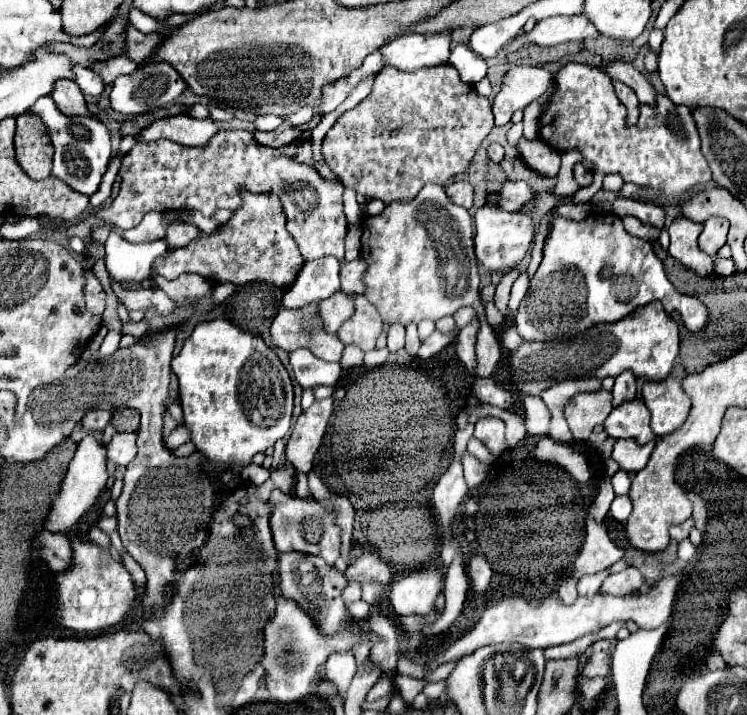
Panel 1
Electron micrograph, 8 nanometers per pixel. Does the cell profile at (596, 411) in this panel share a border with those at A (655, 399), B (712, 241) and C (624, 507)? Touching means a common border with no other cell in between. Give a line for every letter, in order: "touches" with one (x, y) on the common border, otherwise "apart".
A: apart
B: apart
C: apart

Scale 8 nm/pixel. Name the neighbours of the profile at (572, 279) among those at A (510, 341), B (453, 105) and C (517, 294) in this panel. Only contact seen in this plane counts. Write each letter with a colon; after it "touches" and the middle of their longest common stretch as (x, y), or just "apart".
A: touches (518, 333)
B: apart
C: touches (527, 290)

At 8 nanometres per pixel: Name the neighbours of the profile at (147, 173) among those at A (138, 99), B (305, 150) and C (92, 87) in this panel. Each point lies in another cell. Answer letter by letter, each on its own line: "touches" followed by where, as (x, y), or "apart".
A: apart
B: touches (301, 163)
C: apart

